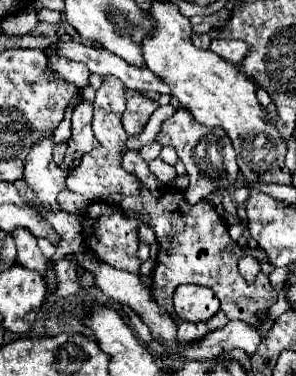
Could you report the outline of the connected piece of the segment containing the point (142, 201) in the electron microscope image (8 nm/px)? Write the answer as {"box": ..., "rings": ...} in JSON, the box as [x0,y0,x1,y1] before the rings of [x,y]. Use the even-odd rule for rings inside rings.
{"box":[120,187,276,347],"rings":[[[142,187],[142,191],[144,193],[140,197],[122,195],[120,208],[124,211],[128,211],[128,209],[136,211],[140,215],[140,219],[156,231],[160,251],[158,251],[156,271],[154,271],[150,289],[152,289],[152,297],[156,299],[156,303],[166,307],[170,311],[170,315],[174,317],[174,323],[178,327],[176,341],[180,343],[180,347],[188,347],[188,345],[204,339],[208,333],[224,327],[232,319],[240,319],[244,323],[248,323],[250,327],[256,327],[256,313],[268,311],[270,305],[276,303],[276,299],[272,299],[272,295],[276,295],[276,291],[272,289],[272,285],[268,281],[268,275],[274,267],[268,263],[268,257],[264,255],[264,251],[262,249],[258,249],[258,251],[242,249],[236,241],[232,241],[224,219],[214,211],[212,203],[190,205],[190,203],[186,203],[184,195],[176,189],[162,191],[162,195],[158,199],[154,199],[146,191],[146,187]],[[246,253],[260,261],[260,273],[256,275],[256,279],[252,283],[248,283],[238,271],[238,261]],[[182,283],[204,285],[204,287],[214,289],[216,297],[220,299],[220,309],[216,313],[216,317],[210,317],[208,321],[200,321],[200,323],[188,323],[184,319],[178,319],[176,311],[172,307],[172,295],[174,295],[176,287]]]}

